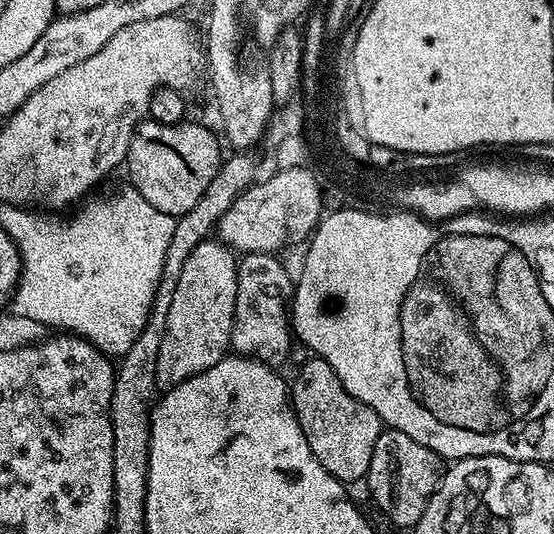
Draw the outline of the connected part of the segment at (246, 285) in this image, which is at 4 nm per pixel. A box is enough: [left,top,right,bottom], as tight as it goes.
[229,253,295,367]

